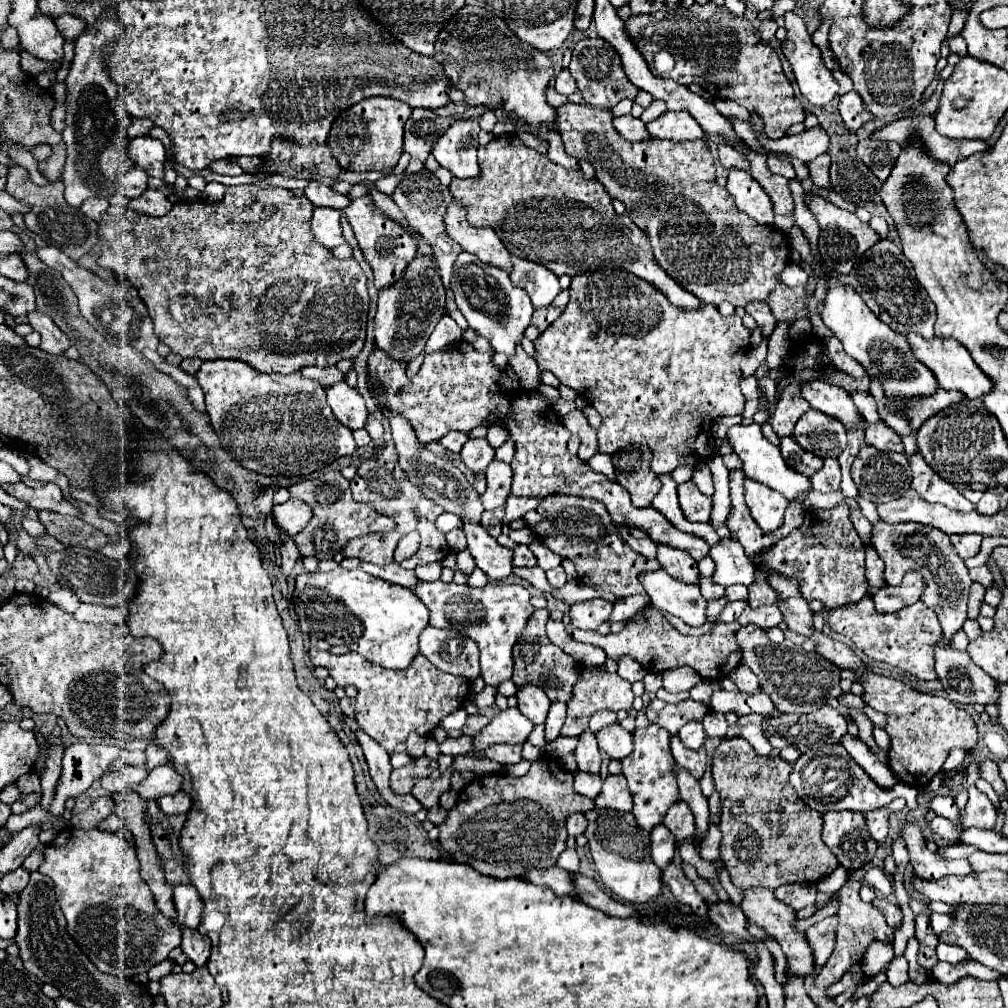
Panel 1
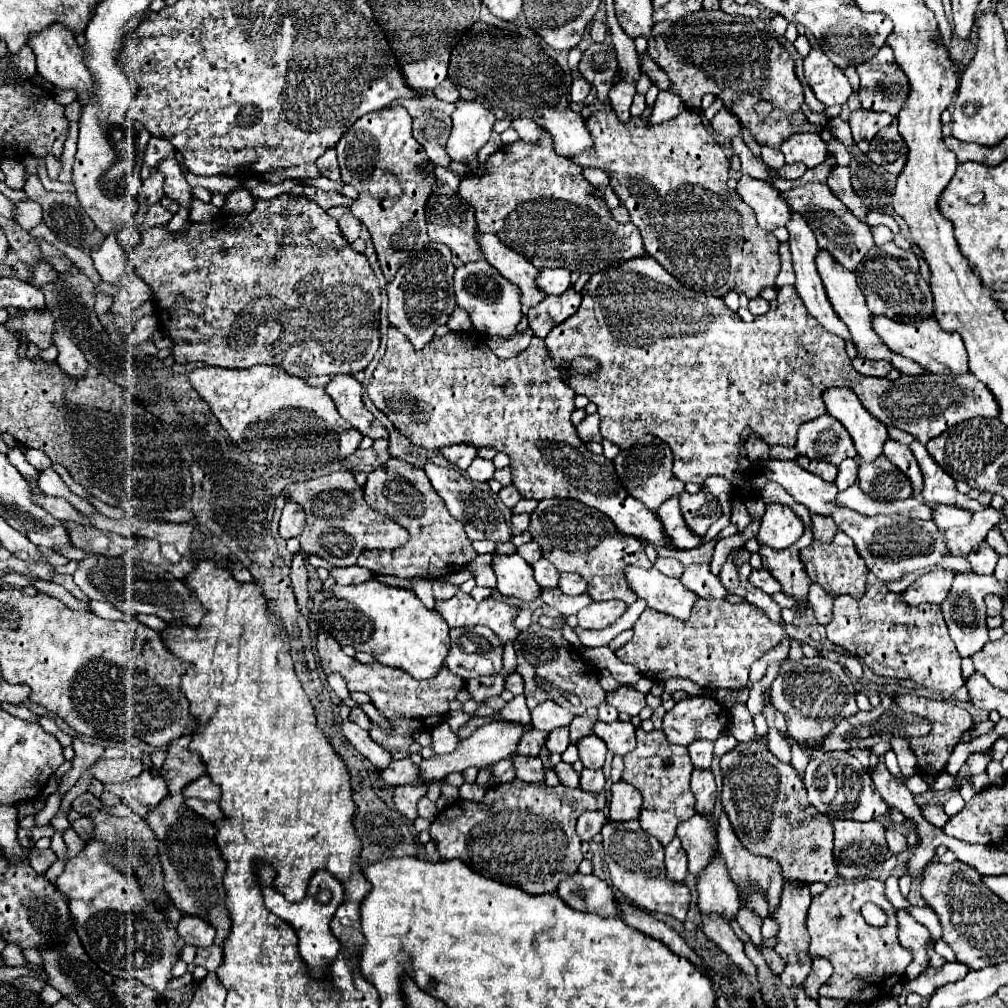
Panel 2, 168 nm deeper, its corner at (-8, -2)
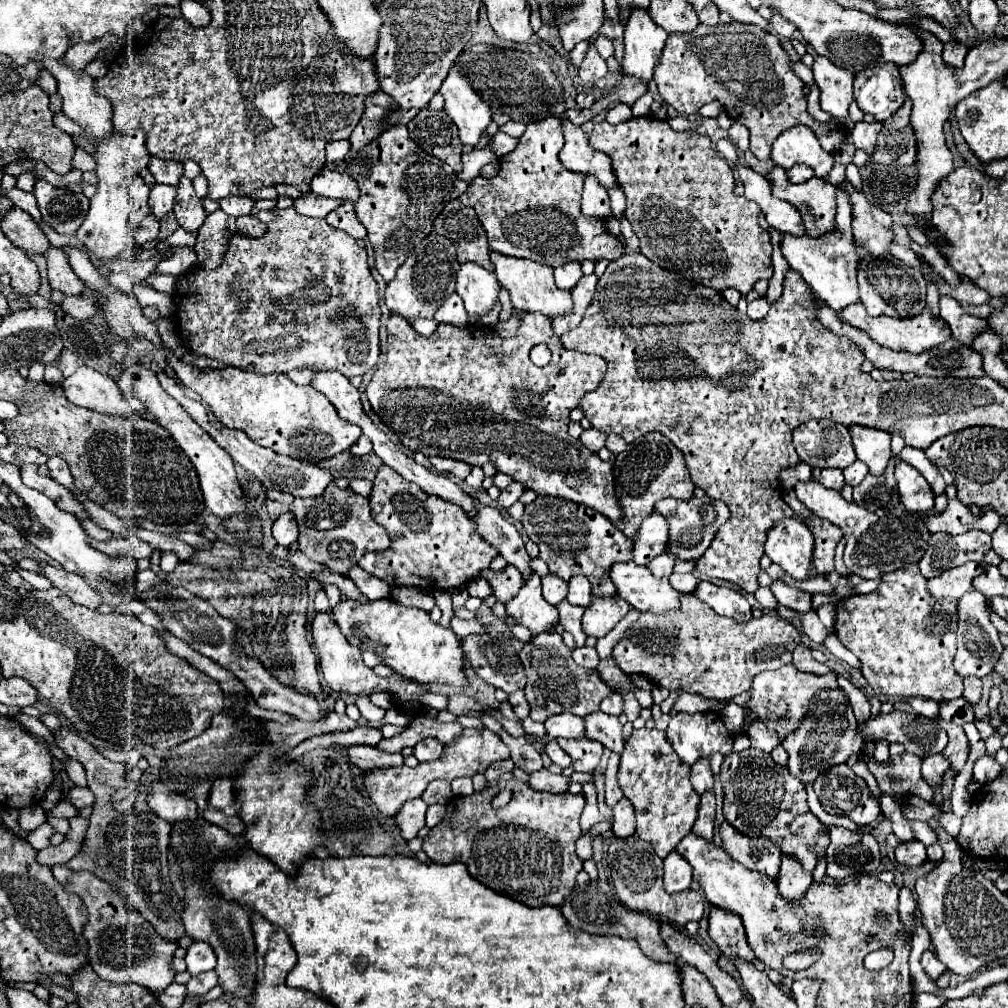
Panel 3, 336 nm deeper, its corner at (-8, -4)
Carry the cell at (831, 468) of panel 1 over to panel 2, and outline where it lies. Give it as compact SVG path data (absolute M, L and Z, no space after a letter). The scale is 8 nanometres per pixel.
M845 459L841 465L839 465L839 471L837 471L837 479L835 479L835 485L837 489L847 489L849 485L853 485L857 479L857 461L855 459Z

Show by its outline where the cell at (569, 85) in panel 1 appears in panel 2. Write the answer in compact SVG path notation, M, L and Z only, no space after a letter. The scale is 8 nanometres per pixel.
M583 77L575 79L571 85L571 101L581 103L589 95L589 91L591 91L591 83L587 79L583 79Z

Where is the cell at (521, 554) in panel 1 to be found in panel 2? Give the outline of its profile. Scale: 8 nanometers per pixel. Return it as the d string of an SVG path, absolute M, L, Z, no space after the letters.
M541 557L537 563L531 565L533 567L533 573L535 573L535 581L541 585L541 587L557 587L557 579L559 579L559 573L557 569L545 559Z

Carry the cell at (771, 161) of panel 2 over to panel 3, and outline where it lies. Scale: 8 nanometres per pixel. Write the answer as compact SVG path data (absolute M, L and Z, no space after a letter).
M773 167L765 179L771 183L771 193L777 199L789 201L799 209L807 235L823 235L835 227L835 193L837 187L825 179L809 179L801 185L793 185L783 167Z

